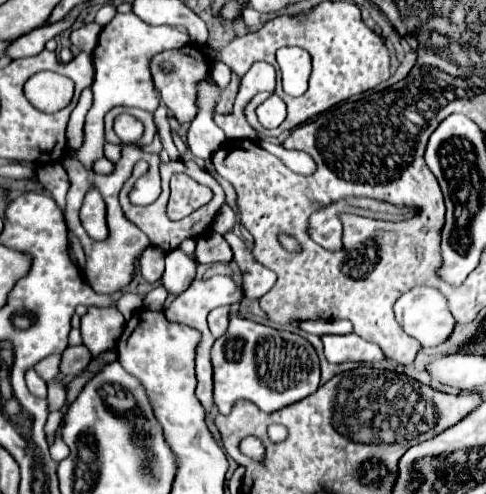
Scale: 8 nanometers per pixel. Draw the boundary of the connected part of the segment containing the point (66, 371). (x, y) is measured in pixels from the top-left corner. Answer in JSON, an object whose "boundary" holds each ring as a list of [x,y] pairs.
{"boundary":[[[85,345],[67,347],[63,351],[63,359],[61,359],[61,373],[63,375],[77,375],[89,365],[89,361],[91,361],[91,355]]]}

